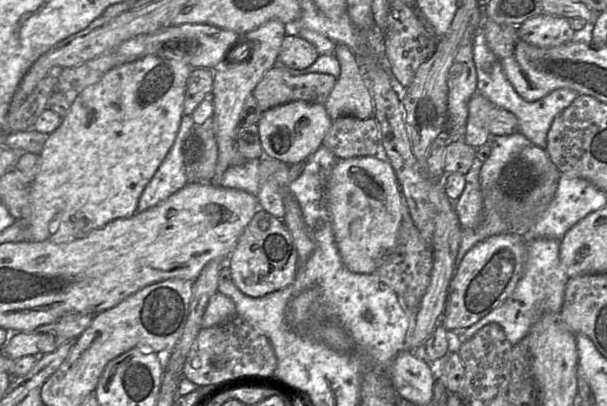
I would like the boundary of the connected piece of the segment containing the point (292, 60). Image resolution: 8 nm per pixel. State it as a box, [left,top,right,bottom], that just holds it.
[278,35,320,70]

